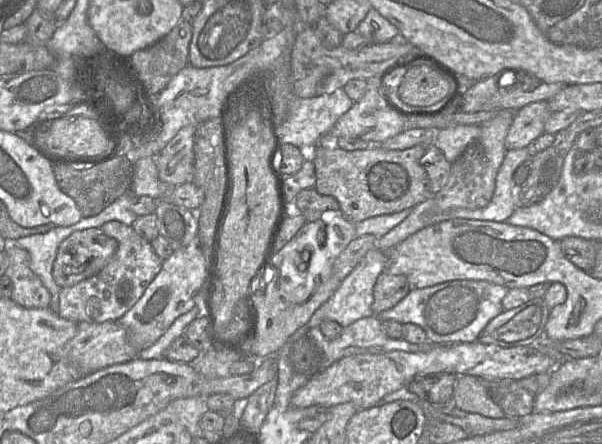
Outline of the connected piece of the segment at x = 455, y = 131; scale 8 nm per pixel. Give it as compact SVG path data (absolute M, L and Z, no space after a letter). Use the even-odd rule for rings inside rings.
M457 125L439 130L434 140L435 145L445 156L449 163L455 162L458 157L481 134L479 125Z

